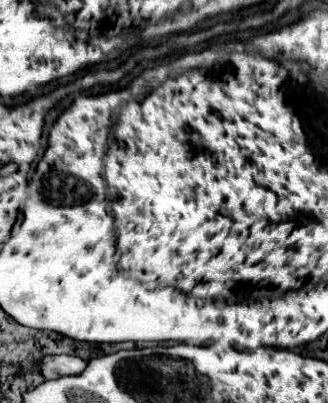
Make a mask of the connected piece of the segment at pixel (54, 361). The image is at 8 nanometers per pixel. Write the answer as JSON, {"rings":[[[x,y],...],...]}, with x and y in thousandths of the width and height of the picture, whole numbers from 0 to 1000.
{"rings":[[[137,883],[119,903],[125,933],[137,943],[210,933],[210,928],[241,928],[241,923],[253,923],[259,908],[265,908],[265,898],[235,883]]]}

